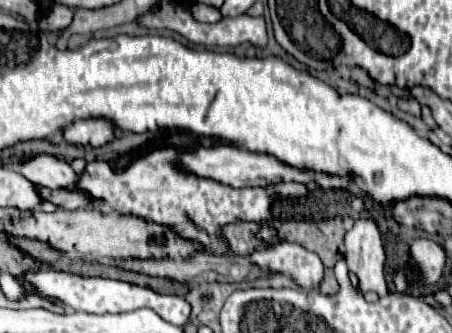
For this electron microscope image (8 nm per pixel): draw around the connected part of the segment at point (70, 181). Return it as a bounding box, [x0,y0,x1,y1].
[18,153,78,189]

